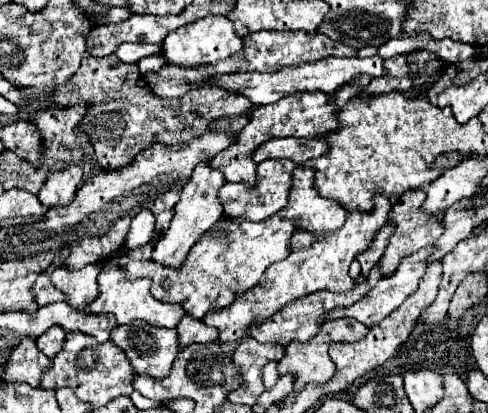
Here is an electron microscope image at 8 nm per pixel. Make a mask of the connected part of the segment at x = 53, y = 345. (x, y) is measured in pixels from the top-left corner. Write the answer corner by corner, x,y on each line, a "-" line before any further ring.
52,326
52,330
48,330
36,338
36,344
48,358
52,358
56,352
62,350
64,338
66,338
66,332
60,326

